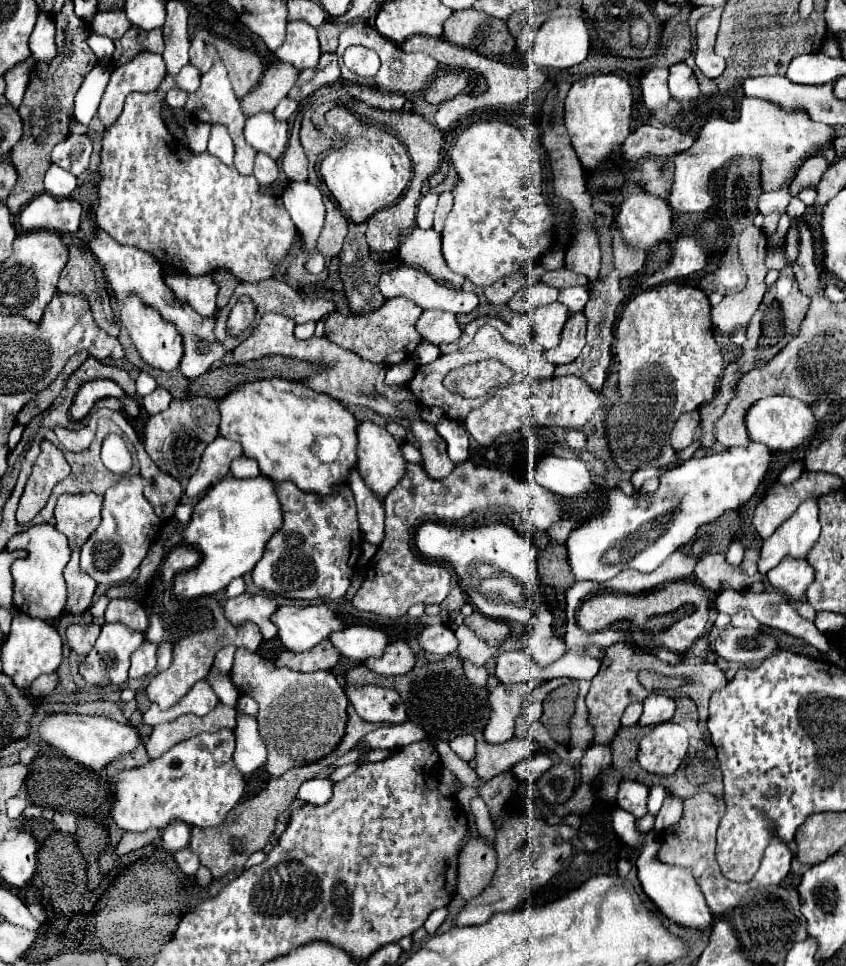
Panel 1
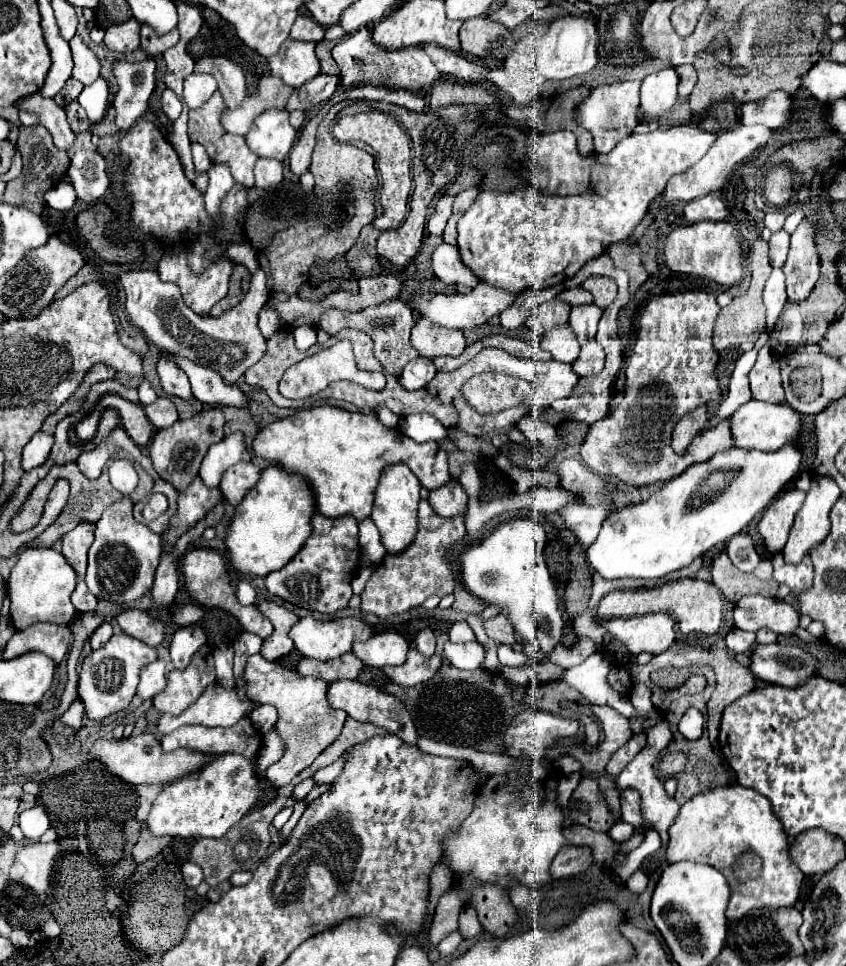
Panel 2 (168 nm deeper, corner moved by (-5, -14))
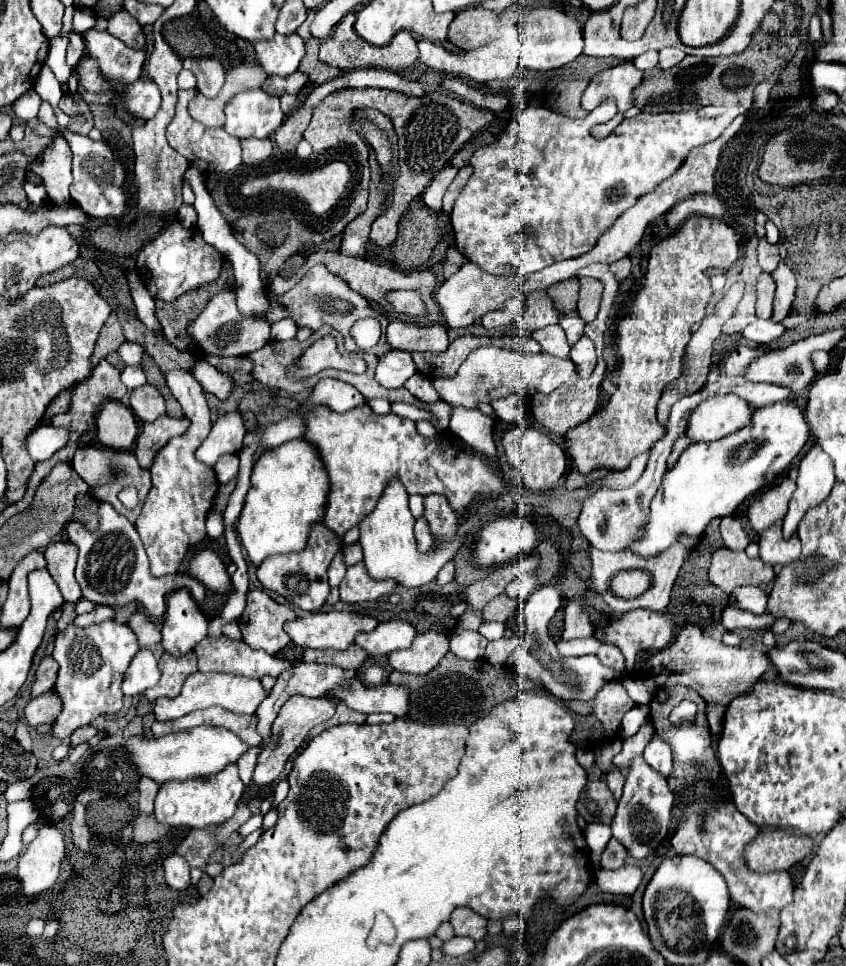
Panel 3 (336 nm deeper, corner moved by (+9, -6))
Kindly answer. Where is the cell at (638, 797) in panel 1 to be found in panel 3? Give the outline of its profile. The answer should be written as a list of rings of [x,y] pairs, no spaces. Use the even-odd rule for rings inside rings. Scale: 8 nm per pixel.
[[[611,767],[609,775],[607,775],[607,787],[609,787],[609,791],[613,793],[613,797],[615,797],[617,801],[621,799],[623,783],[625,783],[625,777],[619,773],[619,769],[617,769],[617,767]]]

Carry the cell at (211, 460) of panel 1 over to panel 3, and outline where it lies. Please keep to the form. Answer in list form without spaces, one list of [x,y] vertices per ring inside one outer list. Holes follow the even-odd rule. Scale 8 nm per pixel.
[[[227,413],[223,417],[219,417],[217,423],[213,423],[211,433],[199,445],[199,449],[195,451],[195,457],[201,463],[213,467],[221,455],[241,451],[243,435],[245,435],[243,417],[239,413]]]

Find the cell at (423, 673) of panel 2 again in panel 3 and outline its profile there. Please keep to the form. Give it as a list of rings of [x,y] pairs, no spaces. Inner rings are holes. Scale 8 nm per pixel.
[[[427,631],[427,633],[419,633],[413,639],[409,649],[389,653],[387,661],[389,661],[389,667],[395,671],[425,675],[427,671],[431,671],[441,661],[441,657],[447,651],[449,651],[447,635]]]

